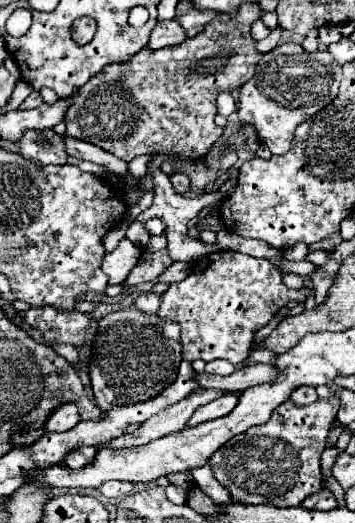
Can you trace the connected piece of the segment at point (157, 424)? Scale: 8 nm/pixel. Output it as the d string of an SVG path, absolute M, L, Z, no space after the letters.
M199 388L199 394L191 394L191 398L183 398L183 402L177 402L175 406L167 406L167 410L155 414L155 418L149 418L147 422L143 422L139 426L139 430L131 432L131 434L123 434L103 446L107 448L133 448L133 446L143 446L151 440L157 440L157 438L163 438L167 434L175 434L179 430L185 428L187 420L193 416L193 412L223 396L223 394L239 394L239 392L229 392L229 390L207 390L207 388Z

